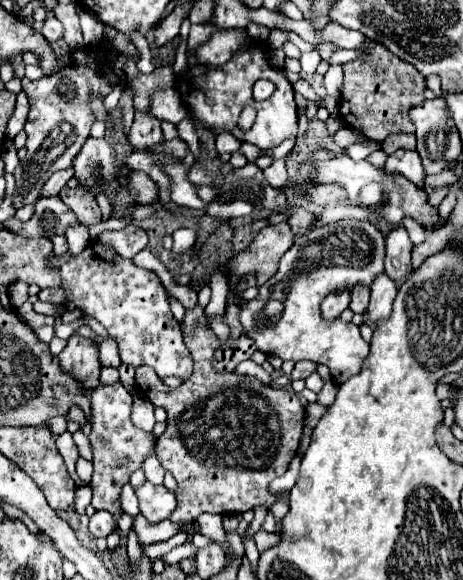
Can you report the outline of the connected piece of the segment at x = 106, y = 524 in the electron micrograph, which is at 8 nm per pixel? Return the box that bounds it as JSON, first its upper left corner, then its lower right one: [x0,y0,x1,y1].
[89,512,113,538]

